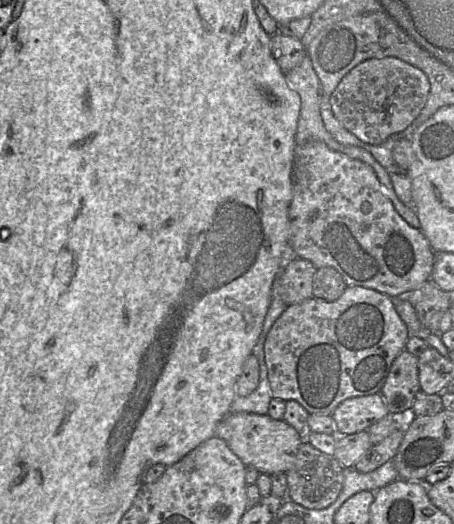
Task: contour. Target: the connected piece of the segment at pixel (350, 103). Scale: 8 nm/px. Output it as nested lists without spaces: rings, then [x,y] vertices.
[[[395,57],[368,59],[348,72],[329,97],[336,119],[349,132],[364,143],[380,145],[389,137],[406,131],[427,103],[430,82],[420,69]]]

